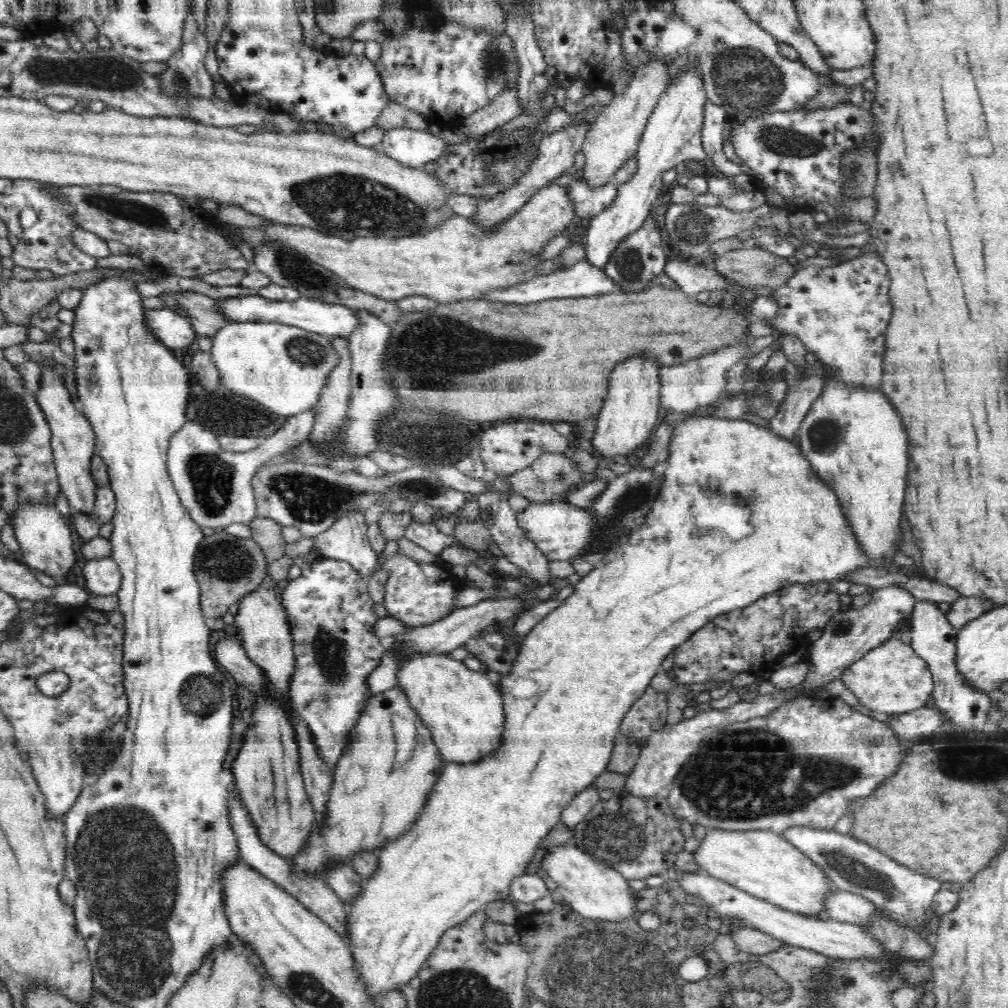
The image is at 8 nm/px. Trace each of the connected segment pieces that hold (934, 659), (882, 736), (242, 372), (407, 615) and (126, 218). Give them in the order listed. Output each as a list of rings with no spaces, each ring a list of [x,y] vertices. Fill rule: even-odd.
[[[917,600],[912,611],[910,638],[914,653],[922,658],[933,675],[934,692],[931,705],[955,724],[957,731],[960,728],[968,730],[986,730],[989,728],[990,711],[993,709],[992,698],[989,693],[978,692],[964,682],[963,675],[959,674],[955,666],[955,635],[958,631],[950,625],[946,614],[943,614],[938,603],[930,600]]]
[[[800,695],[792,700],[792,702],[784,702],[784,704],[778,706],[776,710],[772,710],[766,716],[727,724],[704,738],[700,746],[698,746],[697,751],[686,761],[686,764],[678,772],[678,776],[674,778],[672,782],[674,787],[669,792],[667,801],[670,803],[671,812],[674,813],[674,817],[678,817],[678,820],[688,820],[692,825],[701,824],[707,830],[763,830],[781,833],[791,826],[833,829],[838,818],[846,814],[847,802],[850,802],[850,799],[870,796],[876,788],[883,784],[884,780],[891,778],[895,774],[899,763],[902,762],[906,748],[902,746],[900,739],[896,737],[896,733],[892,731],[892,727],[888,723],[874,720],[870,716],[854,710],[854,708],[845,704],[841,699],[830,697],[824,700],[815,698],[814,696],[806,697]]]
[[[230,321],[211,339],[209,353],[220,373],[221,384],[282,416],[314,408],[329,374],[340,361],[340,354],[326,335],[276,321]]]
[[[399,551],[388,556],[386,560],[379,559],[384,558],[381,554],[377,555],[377,558],[375,572],[382,570],[389,574],[383,604],[389,616],[403,622],[406,630],[434,624],[446,618],[456,608],[454,602],[456,602],[456,596],[462,592],[463,579],[456,577],[451,570],[440,568],[436,563],[432,565],[417,562]]]
[[[43,183],[43,187],[52,198],[66,198],[70,202],[70,217],[78,227],[106,242],[121,242],[128,247],[128,256],[141,258],[146,266],[158,273],[194,278],[224,269],[253,269],[252,263],[223,234],[223,224],[218,217],[201,211],[187,199],[175,197],[174,194],[138,193],[125,189],[118,194],[102,192],[100,185],[58,187]]]

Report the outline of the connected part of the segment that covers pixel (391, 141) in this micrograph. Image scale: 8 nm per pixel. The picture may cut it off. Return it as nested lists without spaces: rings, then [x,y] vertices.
[[[391,128],[385,131],[381,151],[388,157],[411,168],[438,160],[449,144],[427,130]]]

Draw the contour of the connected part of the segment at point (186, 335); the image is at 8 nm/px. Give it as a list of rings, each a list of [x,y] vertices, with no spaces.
[[[167,307],[146,310],[145,321],[149,323],[150,330],[157,334],[157,338],[161,339],[162,344],[169,349],[178,351],[196,340],[190,319],[178,315]]]

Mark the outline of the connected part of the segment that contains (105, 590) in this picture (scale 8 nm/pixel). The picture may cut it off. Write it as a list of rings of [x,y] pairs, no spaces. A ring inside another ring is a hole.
[[[113,558],[89,560],[82,568],[87,590],[93,595],[115,595],[121,588],[122,573]]]

